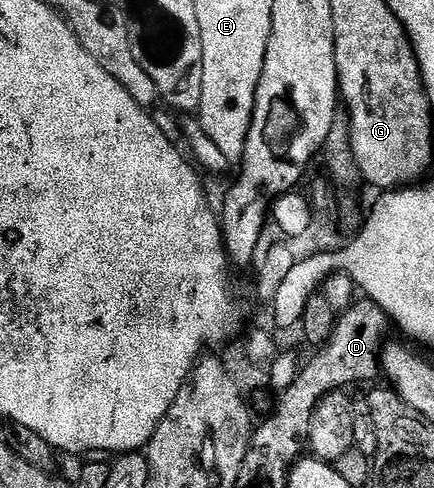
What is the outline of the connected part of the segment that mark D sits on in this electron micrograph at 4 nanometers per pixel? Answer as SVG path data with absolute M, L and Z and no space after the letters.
M361 296L338 315L331 336L316 349L316 354L300 367L293 384L278 395L270 414L254 429L252 442L269 446L269 452L285 452L299 458L306 449L311 416L323 395L343 389L348 383L373 382L381 374L381 352L386 345L391 323L389 317L370 298Z

